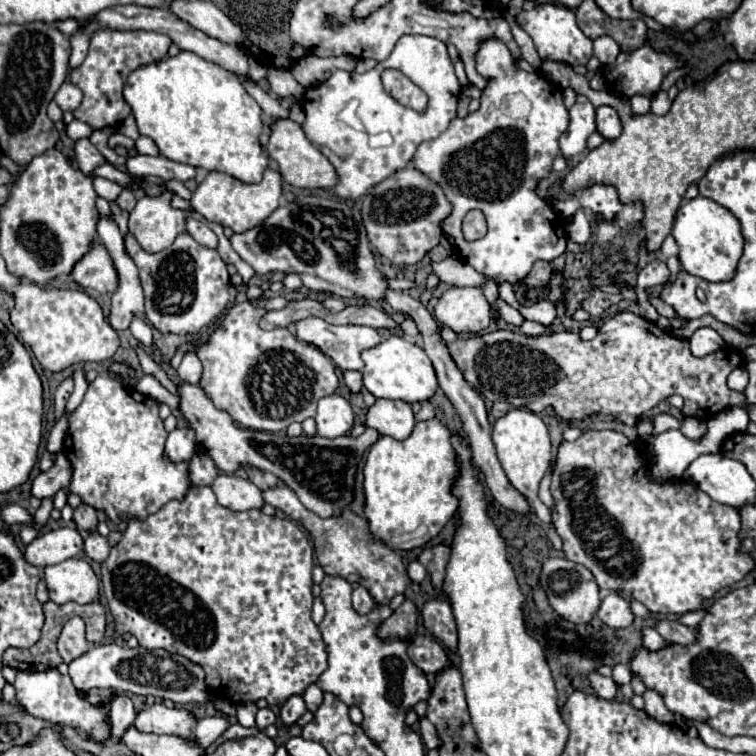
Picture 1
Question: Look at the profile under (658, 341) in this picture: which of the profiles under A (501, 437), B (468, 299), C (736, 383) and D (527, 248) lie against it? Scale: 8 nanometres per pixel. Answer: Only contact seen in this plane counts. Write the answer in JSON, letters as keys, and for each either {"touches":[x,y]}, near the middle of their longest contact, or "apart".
{"A":{"touches":[526,409]},"B":{"touches":[475,334]},"C":{"touches":[728,384]},"D":"apart"}

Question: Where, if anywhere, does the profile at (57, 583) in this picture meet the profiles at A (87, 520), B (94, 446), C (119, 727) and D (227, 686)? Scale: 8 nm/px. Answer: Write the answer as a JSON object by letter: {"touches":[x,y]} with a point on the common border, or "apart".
{"A":"apart","B":"apart","C":"apart","D":{"touches":[100,588]}}

